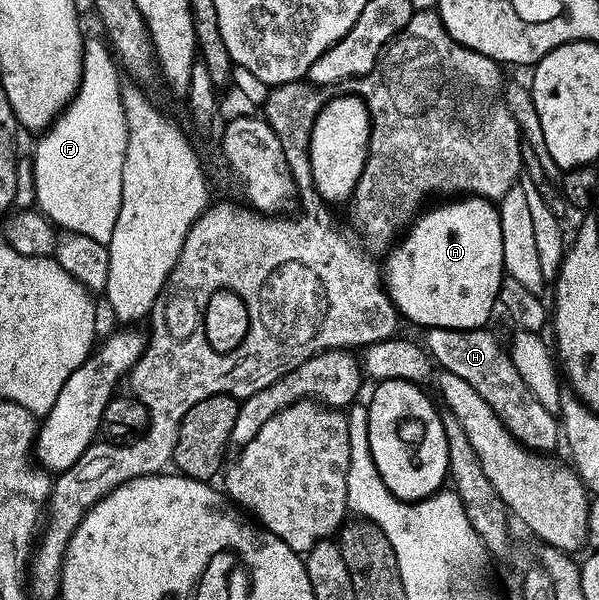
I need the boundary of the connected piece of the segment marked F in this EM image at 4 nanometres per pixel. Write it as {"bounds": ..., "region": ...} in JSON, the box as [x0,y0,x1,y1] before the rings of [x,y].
{"bounds":[32,37,126,243],"region":[[[87,37],[82,43],[82,79],[78,82],[78,91],[70,99],[70,105],[50,123],[48,129],[41,135],[42,138],[32,150],[34,160],[35,198],[37,209],[50,219],[55,227],[62,230],[80,232],[84,236],[92,236],[97,242],[110,243],[112,228],[116,228],[116,216],[120,216],[120,196],[122,195],[122,173],[124,172],[124,156],[126,155],[126,121],[124,120],[124,104],[122,103],[123,83],[120,78],[120,67],[107,43],[101,37]]]}

